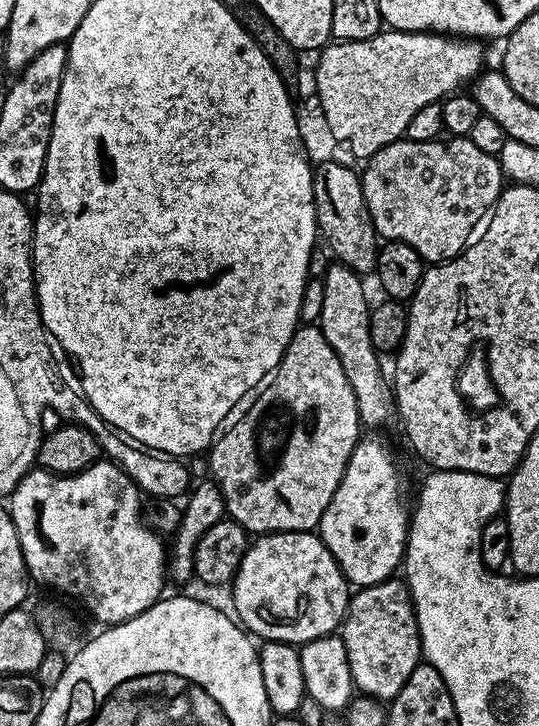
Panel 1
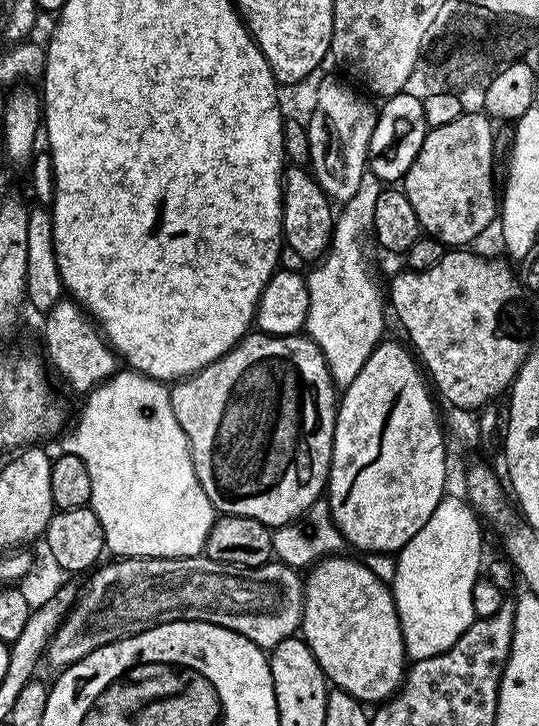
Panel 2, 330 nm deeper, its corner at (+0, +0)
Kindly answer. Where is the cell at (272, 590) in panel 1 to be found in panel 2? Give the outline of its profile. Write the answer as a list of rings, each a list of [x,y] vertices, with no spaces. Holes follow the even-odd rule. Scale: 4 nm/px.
[[[337,554],[322,560],[317,560],[311,565],[310,571],[307,573],[306,579],[303,581],[304,586],[304,618],[302,621],[302,639],[310,646],[310,650],[314,654],[314,658],[318,662],[318,666],[322,669],[325,677],[335,687],[340,688],[343,692],[349,692],[354,699],[363,702],[368,706],[376,706],[388,699],[389,696],[396,695],[397,688],[404,678],[406,671],[406,653],[404,651],[404,639],[402,638],[402,630],[400,629],[400,619],[396,613],[396,603],[392,601],[391,587],[385,581],[380,580],[368,569],[367,563],[356,560],[347,560],[347,555]]]

